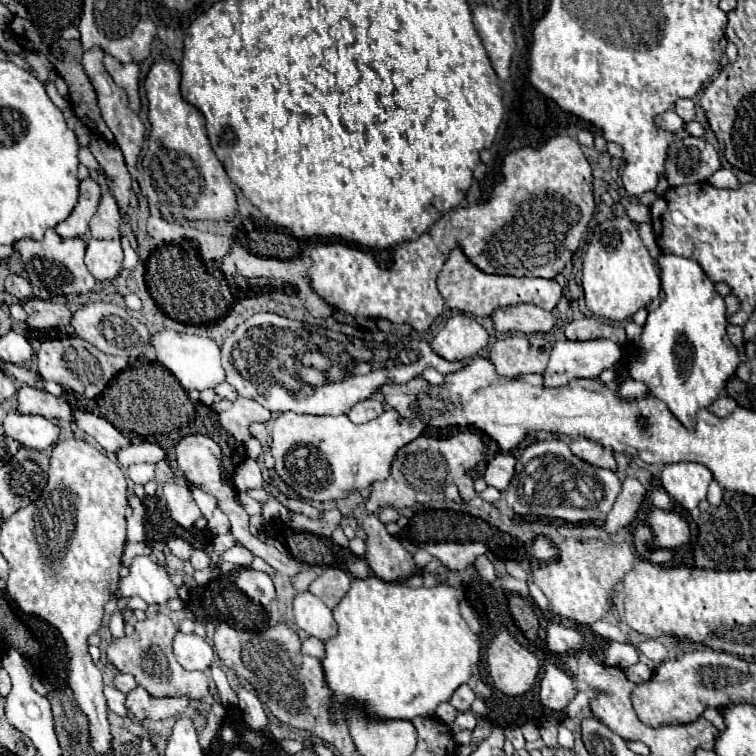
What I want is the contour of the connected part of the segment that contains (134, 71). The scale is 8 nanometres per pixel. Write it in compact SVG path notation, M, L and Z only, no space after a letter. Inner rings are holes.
M111 54L105 56L105 68L113 76L115 84L127 92L131 110L139 112L139 66L135 62L123 64L117 58L111 58Z

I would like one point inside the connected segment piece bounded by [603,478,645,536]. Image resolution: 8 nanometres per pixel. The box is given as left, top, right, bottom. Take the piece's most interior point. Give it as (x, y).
(623, 513)

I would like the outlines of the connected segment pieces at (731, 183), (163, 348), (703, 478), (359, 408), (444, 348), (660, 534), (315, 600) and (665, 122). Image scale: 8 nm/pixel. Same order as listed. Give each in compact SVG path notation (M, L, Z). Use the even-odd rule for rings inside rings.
M717 170L709 180L707 180L711 186L715 188L737 188L739 186L739 180L737 176L731 172L731 170Z
M163 330L153 334L151 344L155 348L157 360L181 382L185 390L207 390L225 382L225 370L221 366L221 350L211 338L179 334L173 330Z
M695 462L667 464L661 474L663 488L687 512L697 508L699 502L705 500L711 480L713 480L711 470L707 466L695 464Z
M369 398L369 400L363 400L363 402L355 404L353 410L347 416L349 416L351 422L363 424L363 422L369 422L369 420L377 418L379 414L383 414L383 410L385 410L383 402L379 402L377 398Z
M457 314L447 320L445 328L435 336L431 348L445 360L469 360L487 348L489 334L475 318Z
M653 508L649 514L649 526L654 534L653 548L675 549L689 540L689 526L675 512Z
M301 592L295 596L293 616L297 626L303 628L309 636L325 640L337 634L337 626L331 616L331 610L321 602L319 596L311 592Z
M669 110L669 112L659 114L659 118L655 118L655 124L657 124L659 128L663 128L663 130L681 130L683 120L681 120L673 110Z

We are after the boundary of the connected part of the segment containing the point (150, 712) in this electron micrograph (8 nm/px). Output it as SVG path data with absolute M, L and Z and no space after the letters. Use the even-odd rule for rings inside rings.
M135 688L133 692L127 694L127 710L137 718L137 720L165 720L173 718L185 712L189 706L189 698L155 698L147 694L143 688Z

